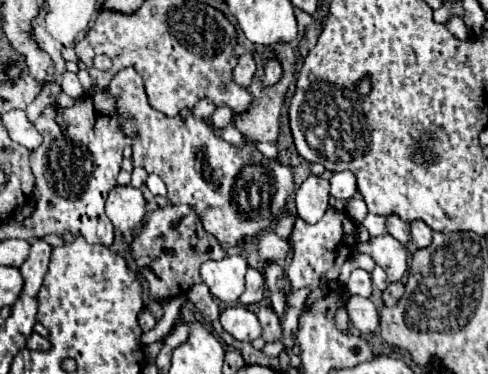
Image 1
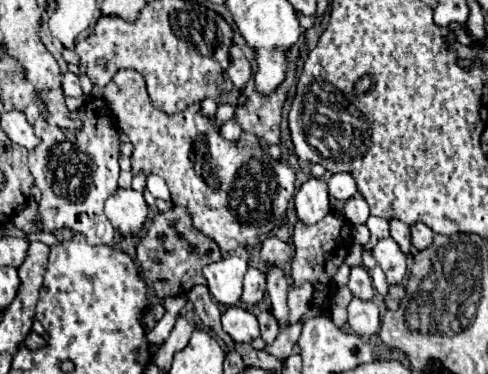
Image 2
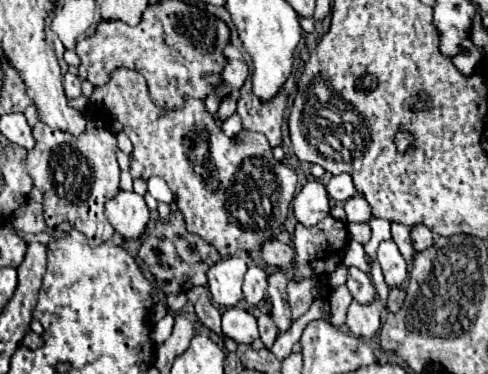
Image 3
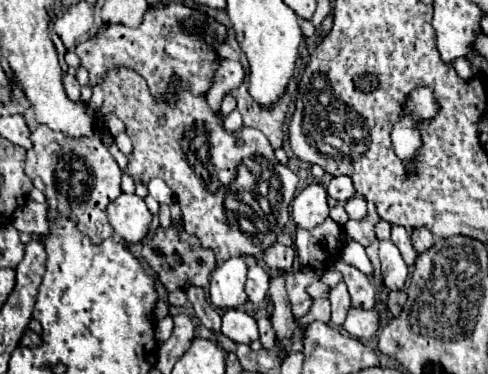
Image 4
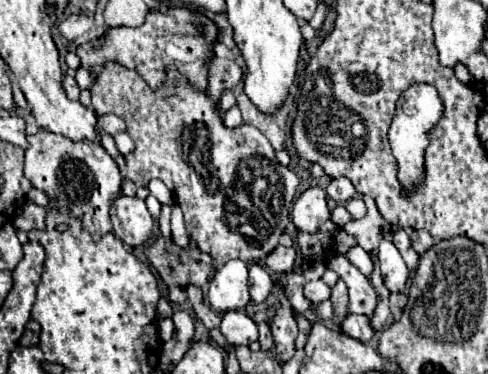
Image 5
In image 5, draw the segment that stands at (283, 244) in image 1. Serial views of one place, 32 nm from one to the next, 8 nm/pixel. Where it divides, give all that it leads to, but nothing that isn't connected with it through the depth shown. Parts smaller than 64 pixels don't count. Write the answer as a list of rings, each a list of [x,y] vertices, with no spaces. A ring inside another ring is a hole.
[[[276,246],[272,256],[268,256],[268,260],[266,260],[266,266],[276,274],[288,274],[294,268],[294,260],[296,260],[296,250],[294,248]]]

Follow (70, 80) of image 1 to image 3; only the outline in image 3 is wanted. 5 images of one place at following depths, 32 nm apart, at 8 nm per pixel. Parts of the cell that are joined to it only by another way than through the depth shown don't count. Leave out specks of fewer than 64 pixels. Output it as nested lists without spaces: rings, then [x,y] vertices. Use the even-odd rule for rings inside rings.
[[[70,72],[64,76],[64,92],[66,92],[68,98],[80,98],[80,80],[78,80],[78,76],[74,76]]]

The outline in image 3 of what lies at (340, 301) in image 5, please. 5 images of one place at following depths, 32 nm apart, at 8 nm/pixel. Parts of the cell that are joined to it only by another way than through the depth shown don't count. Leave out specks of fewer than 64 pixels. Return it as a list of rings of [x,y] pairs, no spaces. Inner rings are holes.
[[[344,284],[330,292],[330,322],[334,326],[345,324],[350,302],[352,302],[352,296]]]

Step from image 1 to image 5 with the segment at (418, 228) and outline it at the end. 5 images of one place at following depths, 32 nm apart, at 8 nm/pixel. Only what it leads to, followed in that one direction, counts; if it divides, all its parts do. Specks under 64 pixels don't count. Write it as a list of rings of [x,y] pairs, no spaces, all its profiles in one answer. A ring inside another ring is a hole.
[[[414,230],[410,238],[412,238],[412,248],[414,248],[420,256],[434,246],[434,238],[432,238],[426,230]]]

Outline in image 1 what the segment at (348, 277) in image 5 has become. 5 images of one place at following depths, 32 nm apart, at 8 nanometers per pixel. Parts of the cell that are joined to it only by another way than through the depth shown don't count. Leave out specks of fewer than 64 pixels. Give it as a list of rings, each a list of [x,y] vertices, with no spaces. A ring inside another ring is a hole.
[[[362,268],[352,270],[346,288],[350,290],[350,294],[358,294],[358,296],[362,296],[362,298],[370,298],[370,294],[372,294],[370,272],[366,272],[366,270],[362,270]]]

